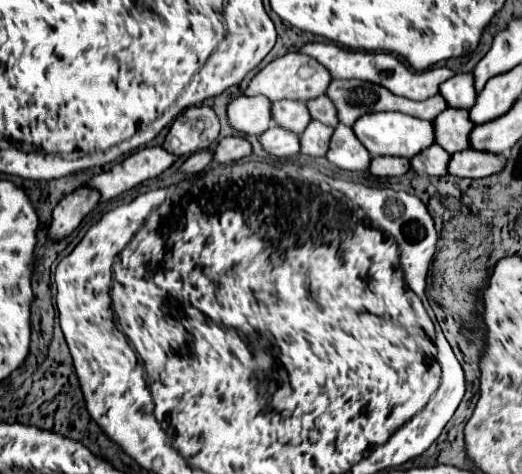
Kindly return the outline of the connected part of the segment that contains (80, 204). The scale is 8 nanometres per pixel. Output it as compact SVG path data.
M80 187L74 193L66 195L52 209L46 237L50 241L60 241L68 237L80 225L80 221L92 211L96 203L98 203L98 191L90 191L88 187Z

